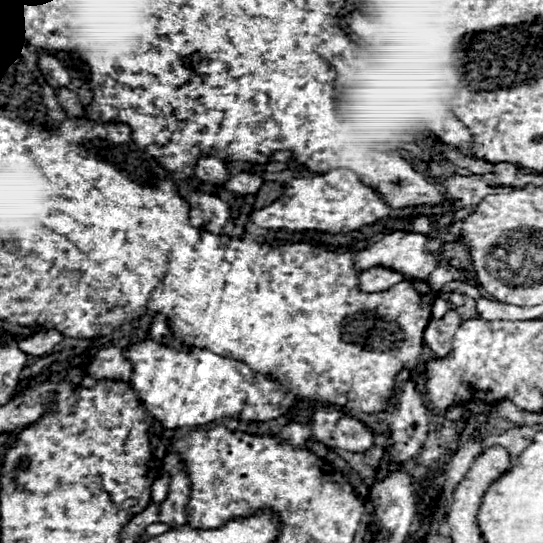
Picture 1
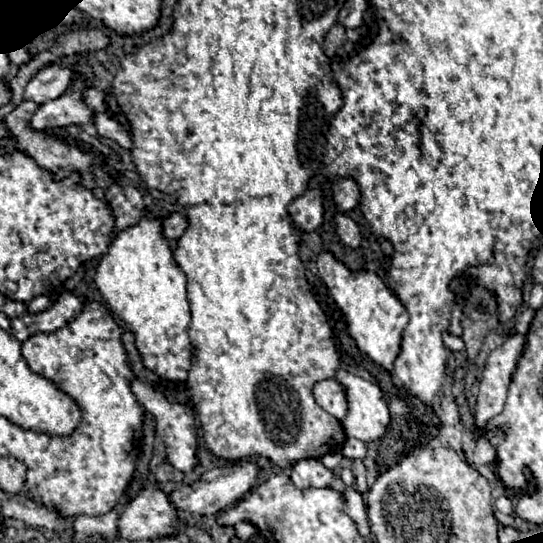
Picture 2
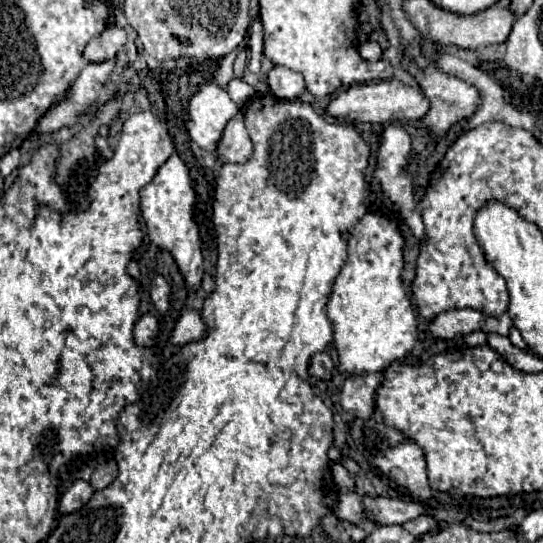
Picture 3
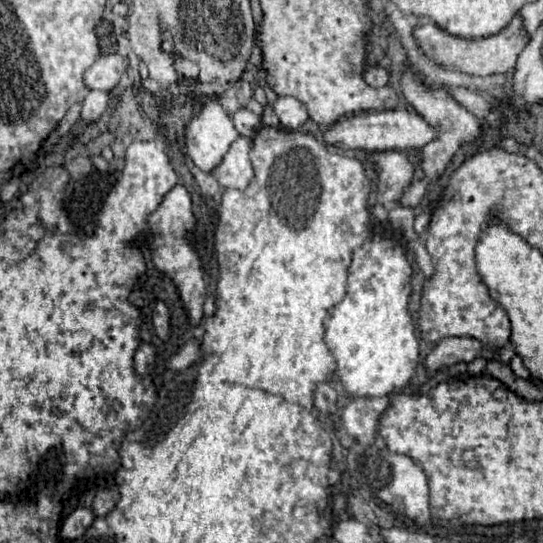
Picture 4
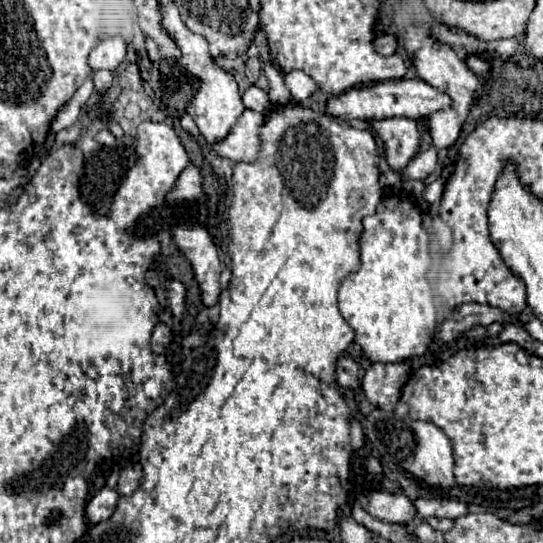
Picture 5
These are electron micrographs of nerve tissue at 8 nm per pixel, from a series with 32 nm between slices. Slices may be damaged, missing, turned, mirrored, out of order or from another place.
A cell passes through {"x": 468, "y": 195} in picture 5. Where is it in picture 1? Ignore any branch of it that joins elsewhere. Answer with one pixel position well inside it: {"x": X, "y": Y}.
{"x": 233, "y": 475}

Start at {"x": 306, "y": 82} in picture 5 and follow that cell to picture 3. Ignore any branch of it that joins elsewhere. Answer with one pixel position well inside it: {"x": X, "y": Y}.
{"x": 286, "y": 84}

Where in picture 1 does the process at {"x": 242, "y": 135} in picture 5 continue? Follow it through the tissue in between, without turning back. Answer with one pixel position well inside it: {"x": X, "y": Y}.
{"x": 377, "y": 279}

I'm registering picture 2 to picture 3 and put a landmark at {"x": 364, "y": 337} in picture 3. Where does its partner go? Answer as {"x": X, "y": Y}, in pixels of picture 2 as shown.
{"x": 143, "y": 264}

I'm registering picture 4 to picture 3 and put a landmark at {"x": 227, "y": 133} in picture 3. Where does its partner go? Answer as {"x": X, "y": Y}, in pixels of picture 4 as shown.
{"x": 231, "y": 159}

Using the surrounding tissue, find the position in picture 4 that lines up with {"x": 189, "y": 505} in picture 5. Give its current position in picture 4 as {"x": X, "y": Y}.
{"x": 164, "y": 529}

